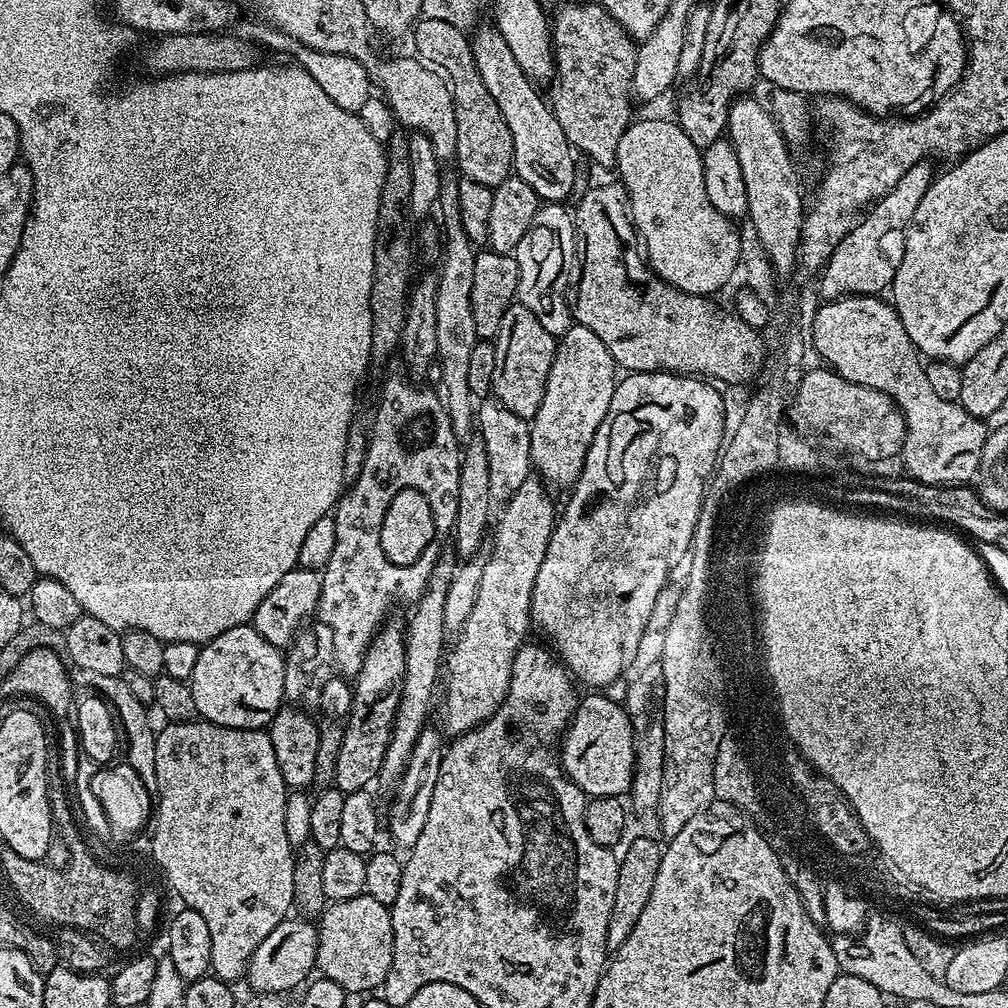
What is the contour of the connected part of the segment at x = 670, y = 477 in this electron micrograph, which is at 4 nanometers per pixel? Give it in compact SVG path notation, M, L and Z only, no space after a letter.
M661 370L659 372L634 372L625 375L623 379L617 383L614 394L610 398L610 406L606 410L606 418L602 418L602 426L598 426L598 434L594 434L594 442L590 446L590 450L586 454L586 462L582 466L582 474L578 477L575 484L573 484L570 489L570 495L572 495L572 497L570 497L569 500L565 502L564 508L562 504L562 511L559 513L555 526L552 527L552 537L546 546L546 556L542 558L542 566L540 569L538 569L538 578L536 579L536 586L534 588L534 594L532 595L532 623L537 629L540 627L541 630L544 631L545 638L549 640L547 643L554 649L555 655L559 657L564 667L568 669L569 673L571 673L571 675L575 677L575 679L579 681L581 685L583 685L582 683L589 684L589 686L592 687L589 689L607 689L604 687L606 687L607 684L614 683L615 680L618 679L619 676L622 675L623 672L626 671L627 668L635 662L636 655L638 655L640 652L640 643L642 643L644 640L644 631L647 630L648 623L650 623L652 620L652 611L654 611L656 608L656 599L659 598L660 591L663 590L664 583L667 582L668 575L670 575L672 572L672 567L674 567L680 559L683 561L685 557L689 555L692 546L694 526L700 517L700 506L703 504L706 495L706 485L709 483L710 477L713 475L714 469L718 463L718 457L722 451L722 445L726 440L725 410L721 393L721 389L717 387L715 383L709 382L704 378L697 378L692 374L677 374L667 370Z

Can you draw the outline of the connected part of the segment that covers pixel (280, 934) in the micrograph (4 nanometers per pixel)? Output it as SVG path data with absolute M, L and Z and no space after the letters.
M286 918L266 938L262 938L262 946L254 950L248 959L246 977L253 993L279 992L291 993L291 988L299 989L313 975L318 954L318 928L308 920L292 920Z

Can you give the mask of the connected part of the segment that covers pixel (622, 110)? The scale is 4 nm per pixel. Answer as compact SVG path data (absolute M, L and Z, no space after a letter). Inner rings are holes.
M598 2L562 5L557 10L556 17L551 17L550 31L554 49L554 72L558 77L551 85L550 103L553 114L558 118L558 126L562 126L562 134L566 134L568 143L577 153L585 152L600 168L615 169L618 142L622 142L622 134L626 134L629 124L634 120L632 79L637 45L624 27Z

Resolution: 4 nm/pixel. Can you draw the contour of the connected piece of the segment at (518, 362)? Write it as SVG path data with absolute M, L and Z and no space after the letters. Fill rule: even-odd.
M519 302L512 303L502 314L502 322L494 337L494 382L491 395L500 401L506 410L512 410L523 420L531 421L538 406L542 406L542 394L546 394L546 382L552 359L556 353L557 337L552 336L538 323L538 318Z

